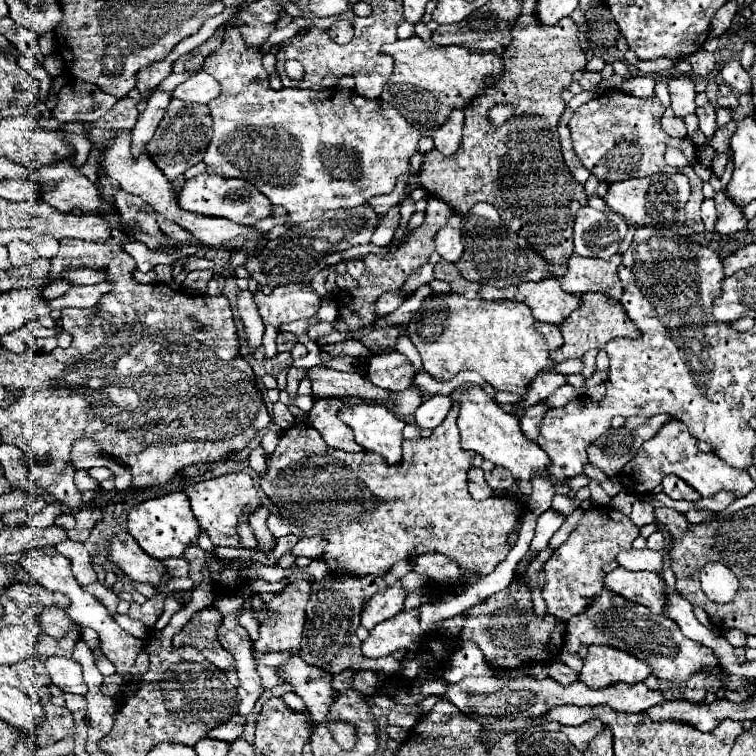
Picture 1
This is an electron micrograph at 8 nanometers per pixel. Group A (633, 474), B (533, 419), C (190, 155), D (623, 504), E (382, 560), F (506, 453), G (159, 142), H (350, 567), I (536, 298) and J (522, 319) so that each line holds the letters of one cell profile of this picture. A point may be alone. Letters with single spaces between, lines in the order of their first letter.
A
B
C G
D
E H
F
I
J

